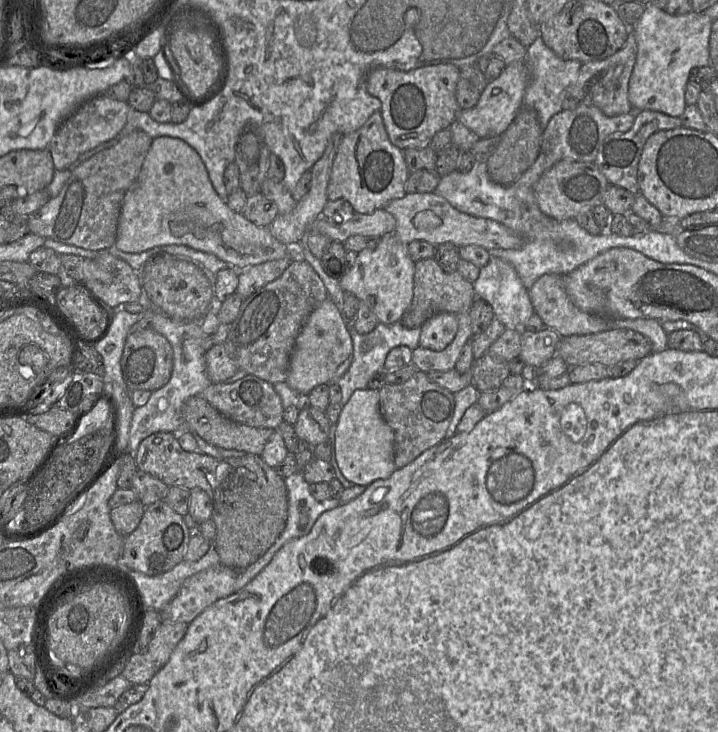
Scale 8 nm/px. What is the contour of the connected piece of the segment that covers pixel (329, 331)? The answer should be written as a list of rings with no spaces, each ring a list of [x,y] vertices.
[[[327,298],[309,315],[296,338],[286,384],[300,394],[309,394],[321,384],[336,384],[349,369],[353,357],[353,343],[345,317]]]

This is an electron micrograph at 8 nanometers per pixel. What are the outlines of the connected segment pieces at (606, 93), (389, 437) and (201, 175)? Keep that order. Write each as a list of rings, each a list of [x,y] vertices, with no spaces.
[[[629,28],[624,46],[604,60],[582,64],[576,81],[564,89],[562,110],[575,110],[580,106],[595,106],[607,116],[634,112],[628,97],[629,80],[636,62],[637,42]]]
[[[368,388],[357,389],[352,394],[347,404],[343,406],[339,420],[337,421],[336,424],[335,448],[336,448],[336,460],[340,471],[342,472],[343,476],[354,485],[367,487],[376,480],[384,480],[389,478],[393,474],[393,472],[397,469],[394,462],[394,432],[381,416],[379,408],[379,390],[373,390]]]
[[[160,136],[154,138],[148,153],[145,157],[140,173],[136,181],[126,191],[121,205],[115,246],[126,253],[141,253],[154,247],[166,245],[184,245],[192,249],[210,253],[226,262],[230,267],[248,268],[267,261],[279,260],[288,257],[297,257],[292,247],[289,247],[272,236],[268,227],[256,226],[247,220],[242,213],[234,212],[225,201],[216,193],[206,170],[206,167],[199,154],[185,141],[170,136]]]

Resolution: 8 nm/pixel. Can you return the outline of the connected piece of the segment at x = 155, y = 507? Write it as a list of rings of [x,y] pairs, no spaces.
[[[157,501],[145,507],[138,527],[125,537],[122,563],[148,576],[164,574],[184,561],[190,537],[184,517],[175,512],[166,501]]]

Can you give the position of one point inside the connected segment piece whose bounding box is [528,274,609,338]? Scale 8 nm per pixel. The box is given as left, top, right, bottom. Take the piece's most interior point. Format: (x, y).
(548, 295)

